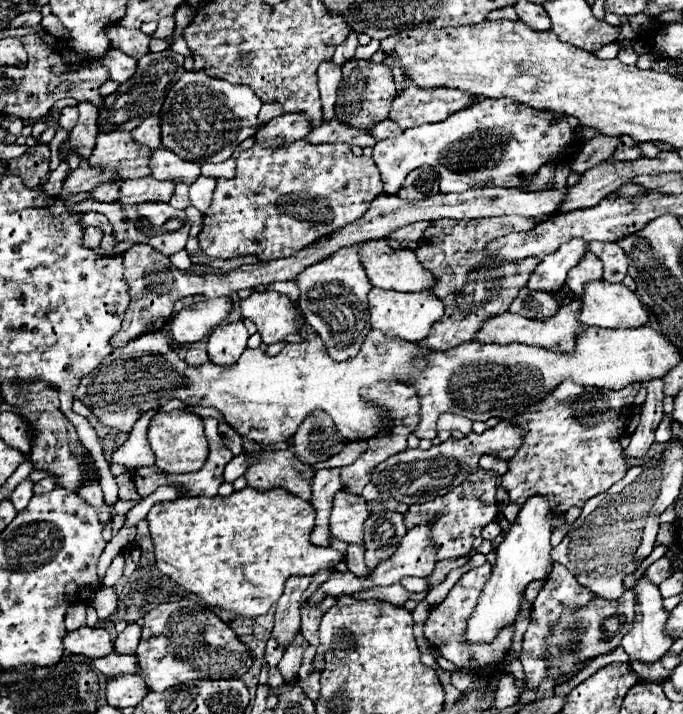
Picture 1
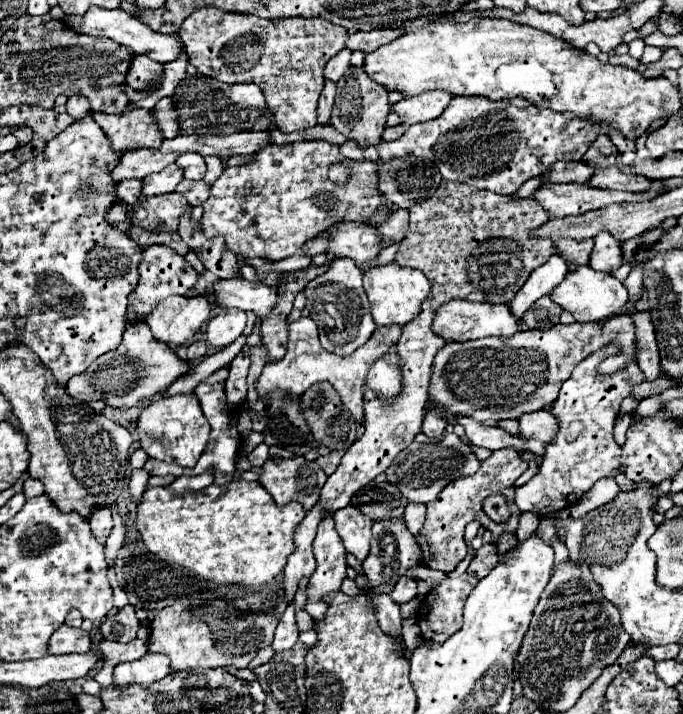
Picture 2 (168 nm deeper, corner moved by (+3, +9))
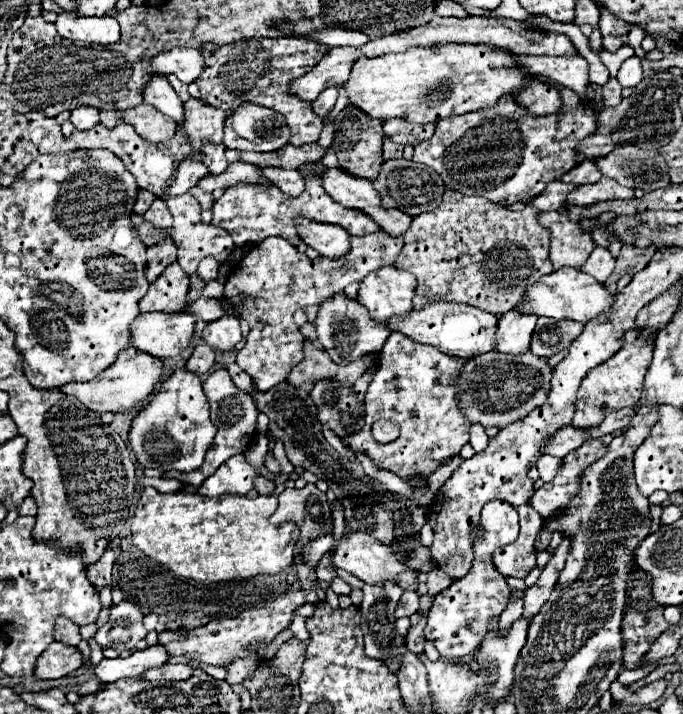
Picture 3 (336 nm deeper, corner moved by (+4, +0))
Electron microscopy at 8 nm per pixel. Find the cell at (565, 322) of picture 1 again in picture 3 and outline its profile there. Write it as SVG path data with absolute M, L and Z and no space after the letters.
M433 302L423 306L421 310L413 310L411 316L403 320L391 320L387 324L389 330L399 330L407 334L409 338L421 342L421 344L431 344L439 348L447 356L455 356L459 360L473 358L483 352L495 350L495 332L497 332L497 316L483 312L475 306L469 304L457 304L457 302Z

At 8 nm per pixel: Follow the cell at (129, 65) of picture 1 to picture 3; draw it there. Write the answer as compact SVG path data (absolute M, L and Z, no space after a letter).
M151 76L147 88L143 88L143 102L151 104L159 112L171 116L175 122L183 122L183 102L175 94L173 86L165 80L165 76Z

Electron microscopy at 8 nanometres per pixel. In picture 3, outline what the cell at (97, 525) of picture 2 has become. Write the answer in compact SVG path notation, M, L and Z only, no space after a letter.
M107 546L107 550L103 552L103 556L95 564L91 564L91 568L87 568L87 576L89 576L91 584L95 584L97 590L101 590L103 586L111 584L111 568L113 568L113 562L115 562L113 550L111 550L111 546Z

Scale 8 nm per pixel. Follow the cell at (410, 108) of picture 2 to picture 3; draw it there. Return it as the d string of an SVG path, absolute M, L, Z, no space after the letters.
M387 120L383 124L383 132L397 144L415 146L433 136L435 124L411 124L409 120Z

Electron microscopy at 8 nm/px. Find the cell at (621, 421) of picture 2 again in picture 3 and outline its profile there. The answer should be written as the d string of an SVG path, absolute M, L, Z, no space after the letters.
M561 540L561 544L551 554L551 560L541 570L537 584L525 588L525 598L523 598L525 600L525 612L523 612L523 616L533 618L539 612L539 608L545 604L545 600L549 598L549 594L551 594L557 578L559 578L559 572L563 570L569 546L571 546L569 540Z

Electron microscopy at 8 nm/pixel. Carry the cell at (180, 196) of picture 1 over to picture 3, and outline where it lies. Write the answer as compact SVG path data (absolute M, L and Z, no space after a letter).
M195 186L195 188L189 190L189 194L199 200L199 204L201 204L203 210L211 210L211 206L213 206L213 196L211 196L211 192L203 192L201 188Z

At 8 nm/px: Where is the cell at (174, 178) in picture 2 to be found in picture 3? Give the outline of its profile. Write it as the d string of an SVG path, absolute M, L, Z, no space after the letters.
M185 160L179 164L177 172L175 172L175 178L171 182L171 186L167 190L163 190L165 196L179 196L179 194L185 194L191 186L195 186L205 174L209 174L207 166L203 162L191 162L191 160Z

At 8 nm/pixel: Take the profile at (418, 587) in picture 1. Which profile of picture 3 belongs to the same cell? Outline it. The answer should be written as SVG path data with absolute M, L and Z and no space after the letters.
M405 590L397 608L395 608L395 618L403 618L403 616L411 616L415 614L419 608L419 596L417 592L411 592L411 590Z

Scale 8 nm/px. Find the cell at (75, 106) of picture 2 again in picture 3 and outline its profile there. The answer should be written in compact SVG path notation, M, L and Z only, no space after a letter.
M79 106L79 108L71 110L71 122L77 130L89 130L95 124L99 124L99 110L95 110L91 106Z

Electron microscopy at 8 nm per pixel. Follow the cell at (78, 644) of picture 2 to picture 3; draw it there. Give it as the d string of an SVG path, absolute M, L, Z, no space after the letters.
M53 642L43 656L39 656L39 662L35 664L35 678L47 680L47 678L59 678L65 674L75 672L83 664L83 654L79 648L71 648L63 642Z

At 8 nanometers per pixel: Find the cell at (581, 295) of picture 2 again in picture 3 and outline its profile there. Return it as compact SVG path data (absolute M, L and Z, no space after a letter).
M561 268L547 276L543 276L539 282L535 282L527 294L523 296L523 312L531 312L537 316L549 316L555 320L569 318L579 324L587 324L589 320L595 320L595 316L611 312L615 296L607 290L605 284L597 282L593 276L575 270L575 268Z

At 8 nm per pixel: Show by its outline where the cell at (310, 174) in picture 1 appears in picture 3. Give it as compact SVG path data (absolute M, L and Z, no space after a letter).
M321 162L305 164L305 166L299 168L299 172L307 172L307 174L303 176L305 190L297 198L281 192L277 186L235 184L235 186L227 188L219 200L215 200L211 224L227 230L237 248L255 246L269 236L281 236L281 238L285 238L285 240L289 240L291 244L297 246L301 242L299 234L297 234L297 228L295 228L297 218L309 218L309 220L315 220L315 222L337 224L337 226L347 228L347 232L353 234L353 236L365 236L365 234L377 232L379 224L375 224L375 220L371 220L365 212L355 212L351 208L347 210L345 206L333 202L331 196L327 196L327 192L321 186L323 168L325 166Z

